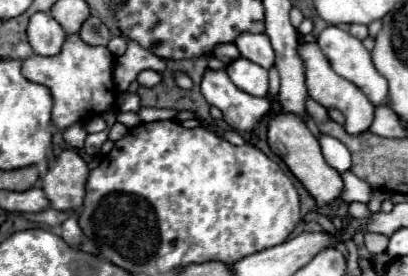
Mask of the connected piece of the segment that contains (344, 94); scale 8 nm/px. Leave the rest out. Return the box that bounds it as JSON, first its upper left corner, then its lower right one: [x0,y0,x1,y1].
[299,43,373,135]

